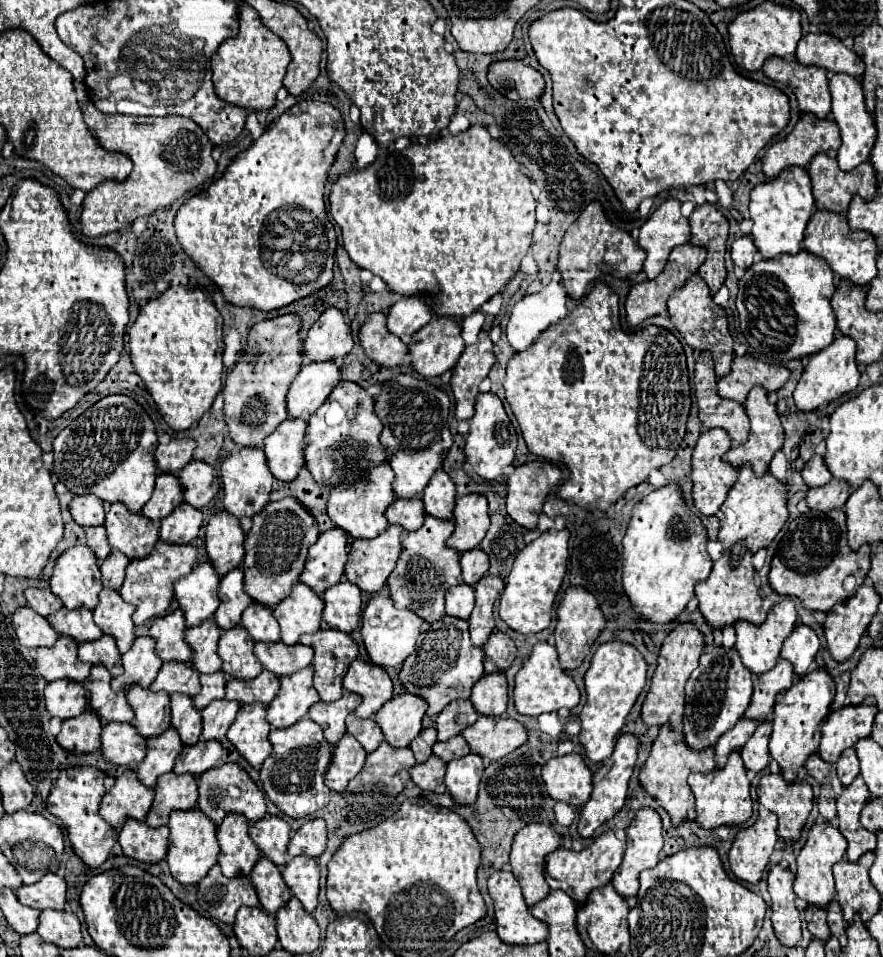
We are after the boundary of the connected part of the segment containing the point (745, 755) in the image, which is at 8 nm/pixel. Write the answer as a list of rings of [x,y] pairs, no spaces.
[[[767,720],[765,724],[759,724],[755,734],[751,736],[751,740],[741,748],[741,758],[745,764],[745,770],[753,770],[753,772],[761,772],[767,768],[771,756],[767,750],[769,744],[769,736],[771,736],[771,720]]]

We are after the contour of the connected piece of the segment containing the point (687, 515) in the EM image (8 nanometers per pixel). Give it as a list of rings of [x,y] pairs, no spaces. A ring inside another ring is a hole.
[[[663,486],[635,504],[623,538],[621,582],[639,618],[653,624],[677,620],[693,598],[693,588],[709,576],[711,568],[705,526],[685,506],[679,486]]]

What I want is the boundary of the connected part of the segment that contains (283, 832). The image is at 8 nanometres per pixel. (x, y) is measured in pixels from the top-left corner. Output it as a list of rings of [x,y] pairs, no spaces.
[[[267,816],[249,828],[249,836],[261,850],[261,856],[269,858],[279,868],[285,866],[285,852],[291,838],[291,826],[285,820]]]

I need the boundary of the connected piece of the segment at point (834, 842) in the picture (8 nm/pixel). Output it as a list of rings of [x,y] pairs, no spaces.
[[[817,822],[807,836],[807,842],[803,846],[803,850],[797,856],[797,874],[795,874],[795,894],[797,898],[805,900],[807,904],[819,906],[819,908],[827,908],[829,902],[835,900],[835,882],[833,882],[833,874],[831,868],[833,864],[837,864],[839,860],[843,860],[847,850],[847,842],[845,836],[829,822]]]

